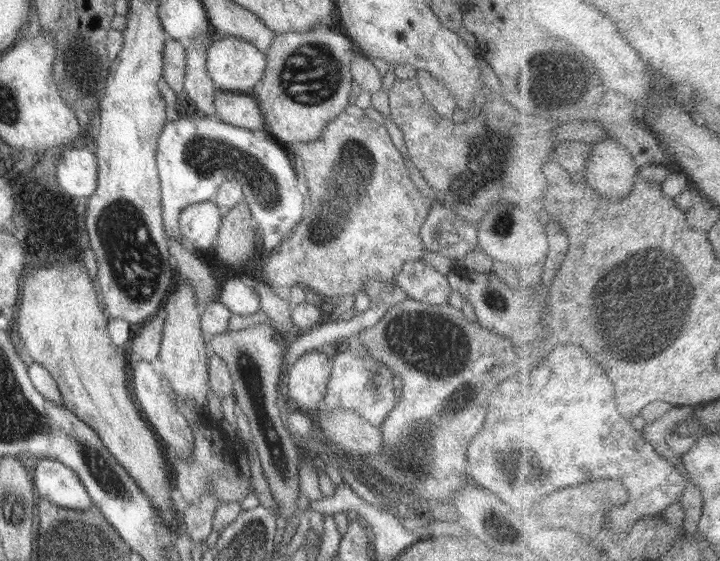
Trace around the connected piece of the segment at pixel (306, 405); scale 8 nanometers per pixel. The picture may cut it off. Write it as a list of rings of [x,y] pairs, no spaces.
[[[321,350],[302,354],[288,367],[286,390],[299,410],[312,413],[321,408],[332,371],[332,358]]]

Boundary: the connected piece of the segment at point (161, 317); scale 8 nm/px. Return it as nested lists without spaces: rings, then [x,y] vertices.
[[[161,309],[139,330],[138,336],[133,336],[131,346],[127,349],[131,358],[140,358],[148,363],[154,363],[158,359],[166,316]]]

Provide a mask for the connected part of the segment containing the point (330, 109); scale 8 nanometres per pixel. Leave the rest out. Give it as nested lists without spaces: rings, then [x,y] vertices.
[[[318,26],[305,33],[280,33],[272,39],[270,50],[266,55],[265,74],[254,88],[253,94],[218,91],[214,93],[214,106],[217,119],[226,124],[245,130],[268,128],[269,136],[282,140],[284,145],[293,148],[303,142],[314,142],[319,139],[329,122],[340,113],[345,112],[346,105],[353,101],[356,84],[350,72],[352,57],[355,54],[354,43],[340,32],[319,28]]]

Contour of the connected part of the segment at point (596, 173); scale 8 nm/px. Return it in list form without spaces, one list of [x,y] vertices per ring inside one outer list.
[[[612,138],[593,147],[586,170],[589,184],[607,200],[626,200],[641,180],[642,166],[634,153]]]

